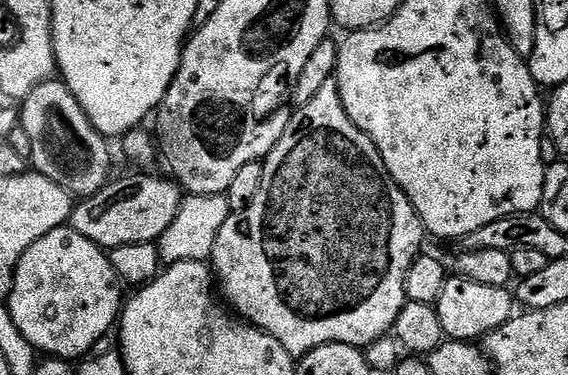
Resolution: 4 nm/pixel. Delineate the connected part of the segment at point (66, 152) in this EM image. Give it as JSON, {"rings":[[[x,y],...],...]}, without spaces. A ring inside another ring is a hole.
{"rings":[[[52,78],[46,80],[44,84],[35,87],[28,96],[24,96],[21,101],[21,132],[27,135],[27,140],[31,143],[31,148],[35,151],[33,164],[34,171],[41,173],[49,182],[57,182],[65,191],[71,193],[75,198],[90,198],[96,196],[109,182],[111,172],[111,152],[107,149],[108,141],[89,122],[85,110],[73,98],[73,94],[62,79]]]}

